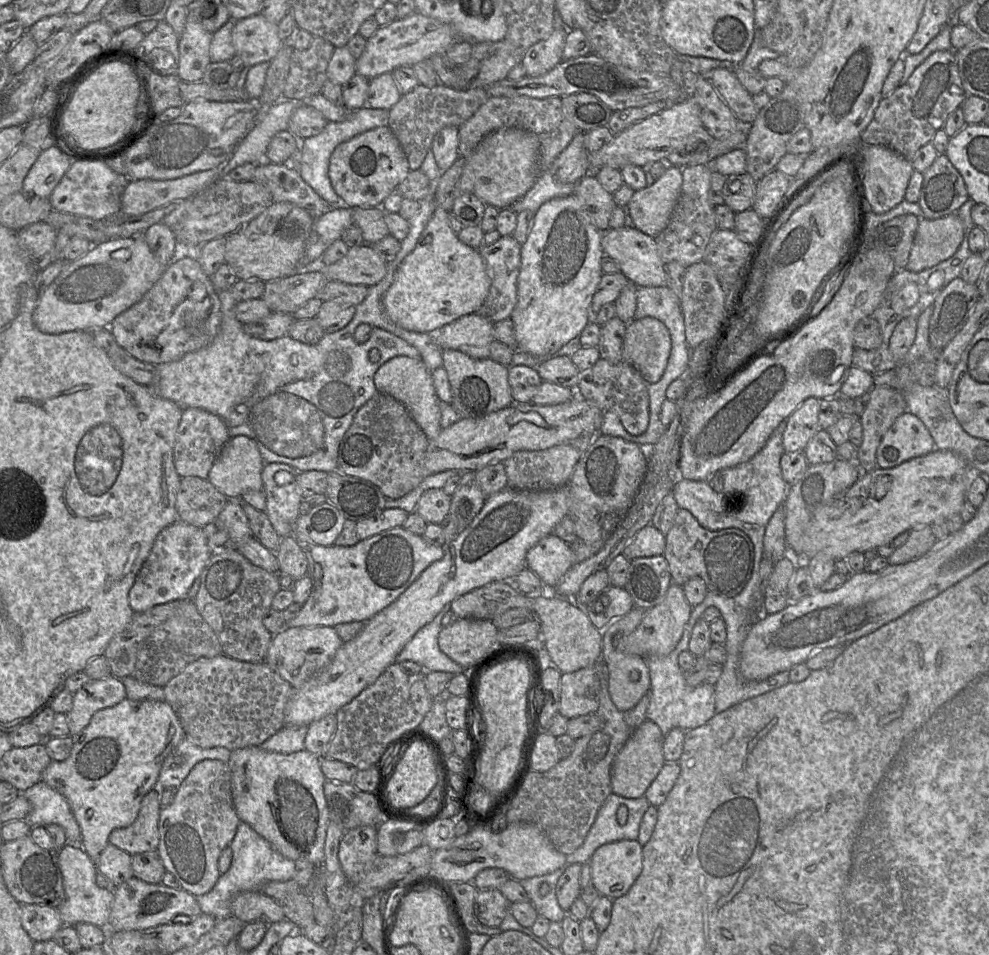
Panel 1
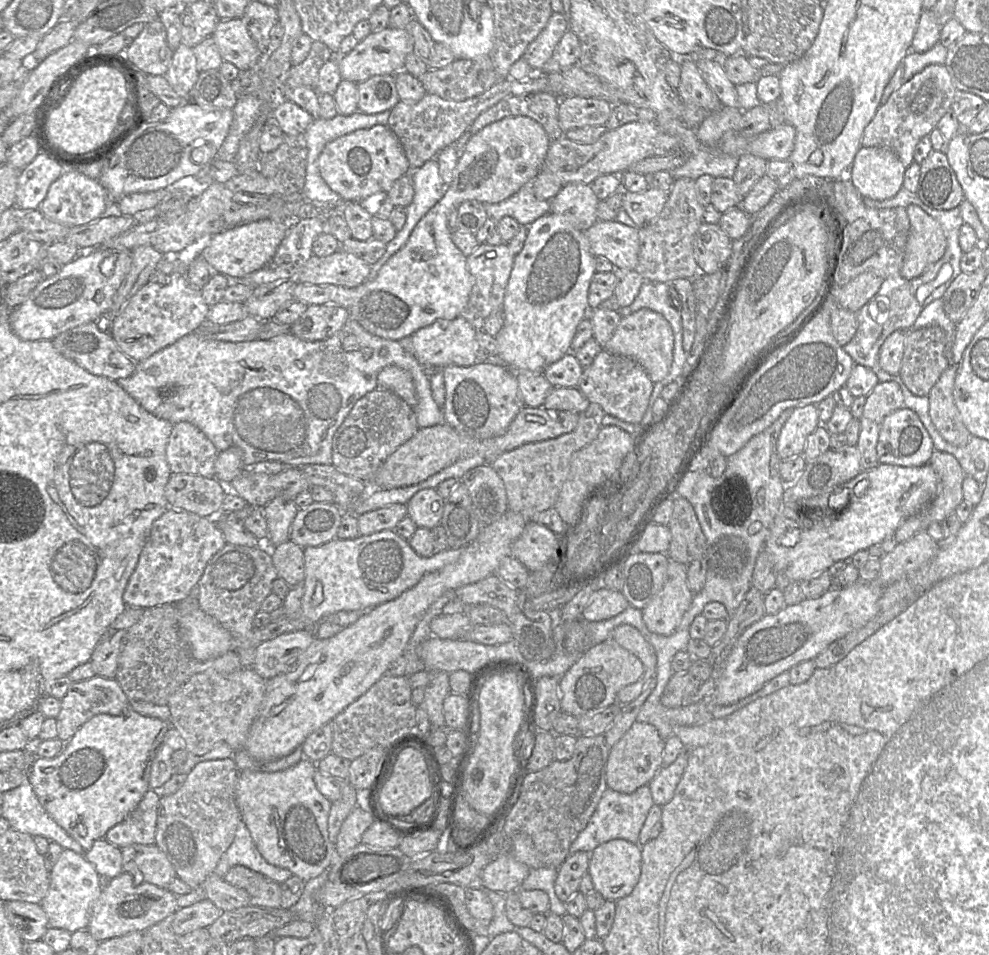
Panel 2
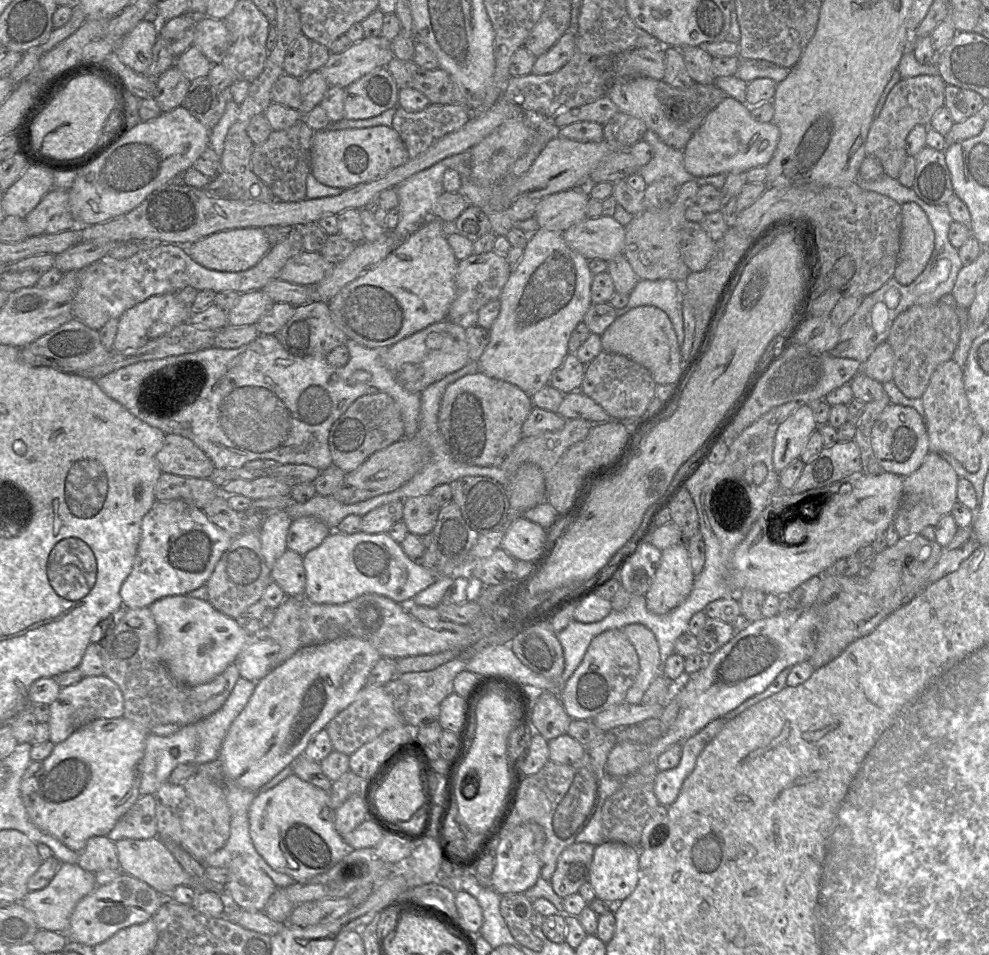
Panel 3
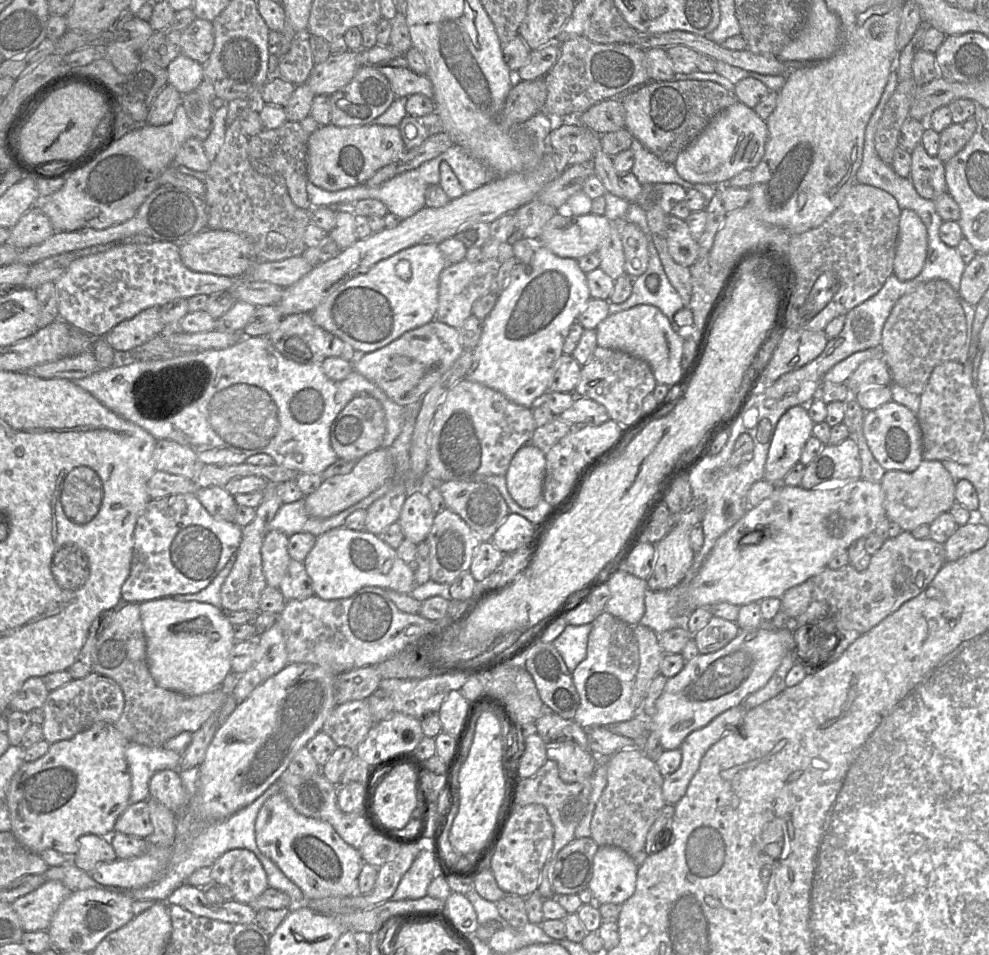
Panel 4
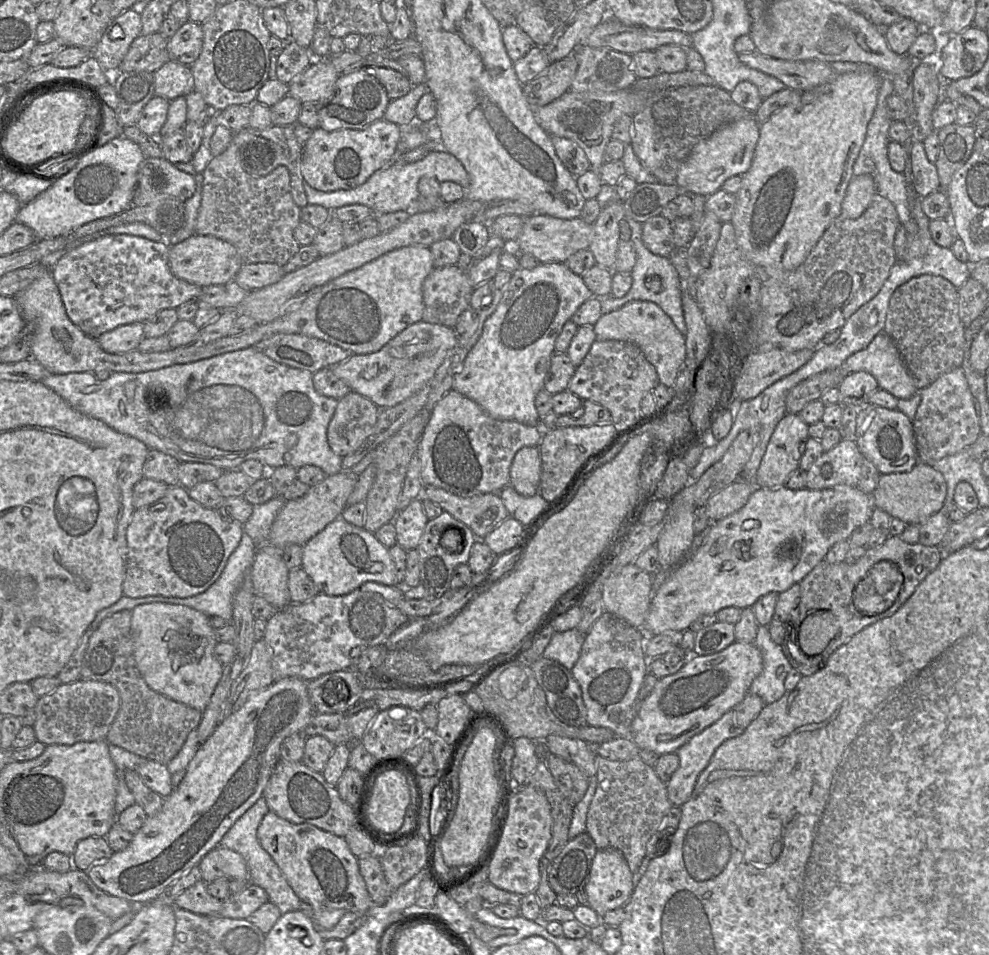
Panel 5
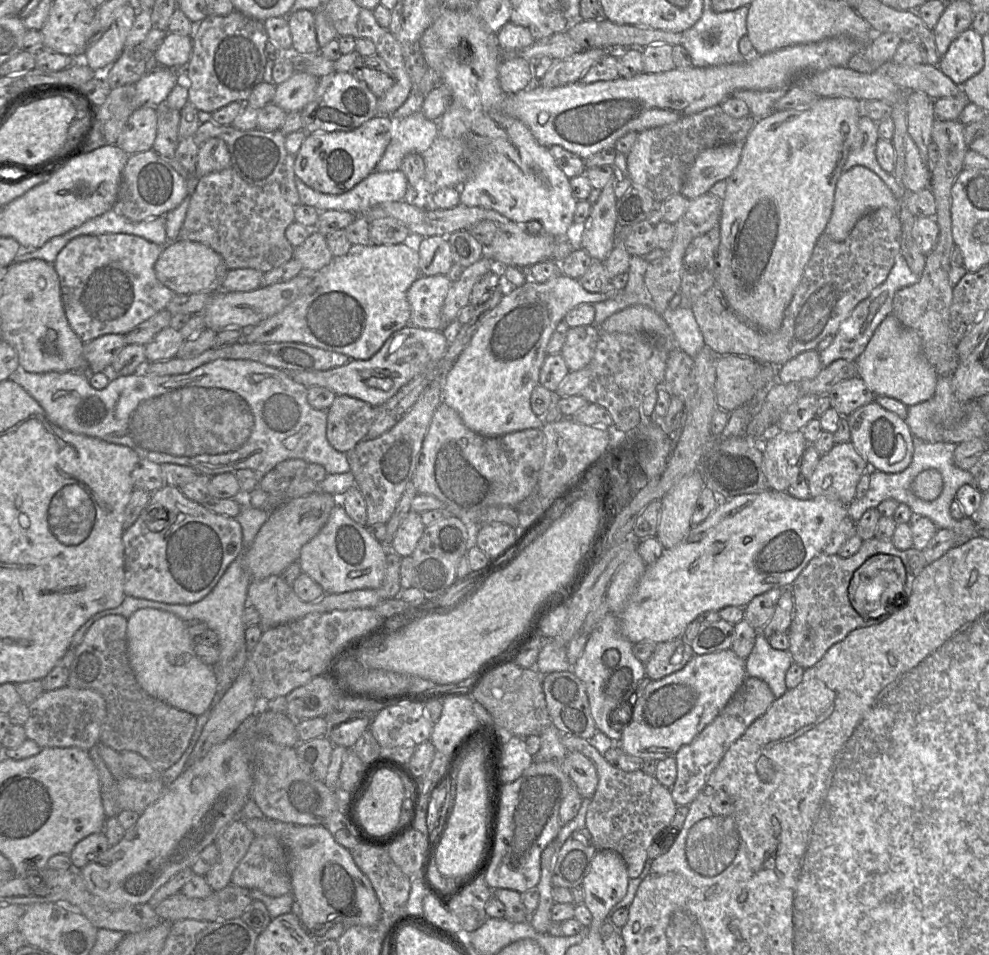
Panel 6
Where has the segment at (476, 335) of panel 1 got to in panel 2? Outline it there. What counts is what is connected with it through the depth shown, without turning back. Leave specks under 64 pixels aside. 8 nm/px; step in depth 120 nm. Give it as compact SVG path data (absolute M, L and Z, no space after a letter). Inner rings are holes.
M458 317L453 320L437 320L400 342L423 367L467 367L478 363L475 353L476 333L477 330L465 318Z

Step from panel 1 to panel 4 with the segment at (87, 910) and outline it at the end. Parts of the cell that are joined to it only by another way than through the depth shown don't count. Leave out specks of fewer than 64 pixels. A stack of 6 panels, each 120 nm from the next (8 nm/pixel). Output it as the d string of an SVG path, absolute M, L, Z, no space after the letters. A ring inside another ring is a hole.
M58 880L46 881L37 889L15 899L11 906L24 931L45 931L60 904L71 894Z

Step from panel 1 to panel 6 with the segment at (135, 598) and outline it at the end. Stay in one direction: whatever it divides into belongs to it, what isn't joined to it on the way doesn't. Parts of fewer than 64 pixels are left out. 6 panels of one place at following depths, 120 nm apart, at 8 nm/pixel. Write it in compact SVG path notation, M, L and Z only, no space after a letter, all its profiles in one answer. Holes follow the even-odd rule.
M169 485L152 493L136 522L124 532L123 544L125 595L179 605L196 603L208 595L228 566L244 552L242 528L234 517L216 514Z

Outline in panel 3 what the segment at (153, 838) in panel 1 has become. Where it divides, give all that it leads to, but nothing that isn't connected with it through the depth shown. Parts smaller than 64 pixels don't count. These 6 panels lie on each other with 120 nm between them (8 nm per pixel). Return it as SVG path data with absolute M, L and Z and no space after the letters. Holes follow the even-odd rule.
M141 795L107 837L113 842L126 838L139 840L157 837L155 806L154 795Z

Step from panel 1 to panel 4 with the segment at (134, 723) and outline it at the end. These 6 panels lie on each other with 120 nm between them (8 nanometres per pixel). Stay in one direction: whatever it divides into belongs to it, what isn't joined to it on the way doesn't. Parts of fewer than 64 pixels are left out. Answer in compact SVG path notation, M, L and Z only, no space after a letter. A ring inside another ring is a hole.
M97 723L92 727L77 733L71 739L61 740L50 744L48 751L39 759L32 762L25 762L14 774L10 781L7 792L7 804L11 820L11 832L15 838L28 850L40 854L46 849L54 849L61 854L75 855L79 850L78 839L85 834L109 835L114 833L114 826L119 816L130 805L131 775L125 757L126 747L129 741L116 729L114 724Z

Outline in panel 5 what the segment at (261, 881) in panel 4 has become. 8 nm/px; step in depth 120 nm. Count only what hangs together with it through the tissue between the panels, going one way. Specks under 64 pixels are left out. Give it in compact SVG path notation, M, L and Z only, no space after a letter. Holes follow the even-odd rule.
M219 845L202 858L198 867L202 881L206 884L222 877L250 883L244 858L239 853Z

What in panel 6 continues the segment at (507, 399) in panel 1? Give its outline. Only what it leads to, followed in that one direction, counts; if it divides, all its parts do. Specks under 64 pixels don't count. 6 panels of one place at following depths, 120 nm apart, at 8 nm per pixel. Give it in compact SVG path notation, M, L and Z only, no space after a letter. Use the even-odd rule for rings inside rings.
M441 402L423 439L411 481L418 494L434 496L443 503L449 515L459 518L468 528L478 531L477 520L487 507L515 508L536 491L544 453L545 438L541 429L526 429L497 437L485 437L470 430L454 409Z

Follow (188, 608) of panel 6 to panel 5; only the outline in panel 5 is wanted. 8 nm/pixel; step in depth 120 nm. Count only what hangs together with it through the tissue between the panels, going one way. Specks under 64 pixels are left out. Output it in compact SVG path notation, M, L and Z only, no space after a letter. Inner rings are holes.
M243 533L238 547L230 555L220 577L206 591L188 598L175 598L164 596L145 596L139 598L130 598L128 596L123 595L115 604L101 610L96 615L95 619L89 625L88 630L91 627L93 628L94 626L96 626L98 623L101 623L105 618L113 615L118 611L125 609L133 610L138 605L151 604L154 602L184 605L192 609L195 609L208 617L221 617L227 622L231 622L233 616L232 608L233 597L237 590L240 588L241 584L243 583L245 576L249 574L249 571L255 559L257 548L258 548L257 545L255 545L251 537L249 537L246 533Z

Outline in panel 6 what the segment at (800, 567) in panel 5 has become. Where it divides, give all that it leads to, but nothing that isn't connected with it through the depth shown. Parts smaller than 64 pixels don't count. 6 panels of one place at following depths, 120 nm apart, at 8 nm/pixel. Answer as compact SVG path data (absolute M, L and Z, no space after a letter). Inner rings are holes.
M768 489L759 493L743 494L727 500L721 500L710 515L699 525L692 526L688 535L682 542L671 549L664 549L662 555L653 564L646 567L636 589L628 599L624 610L617 615L621 633L630 642L653 641L655 643L671 641L681 636L689 623L695 620L700 614L707 611L720 611L727 606L746 607L750 601L771 589L790 588L801 571L818 554L823 552L832 533L837 529L841 521L848 516L848 505L827 497L810 497L800 500L792 497L786 492Z

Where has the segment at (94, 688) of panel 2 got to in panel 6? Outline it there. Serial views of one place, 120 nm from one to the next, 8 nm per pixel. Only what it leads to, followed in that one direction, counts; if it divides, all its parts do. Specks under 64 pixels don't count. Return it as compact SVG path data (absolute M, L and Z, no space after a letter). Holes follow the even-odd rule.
M65 686L44 691L28 707L29 718L23 727L27 738L35 741L41 748L77 747L89 751L100 742L100 731L106 717L106 702L94 690Z

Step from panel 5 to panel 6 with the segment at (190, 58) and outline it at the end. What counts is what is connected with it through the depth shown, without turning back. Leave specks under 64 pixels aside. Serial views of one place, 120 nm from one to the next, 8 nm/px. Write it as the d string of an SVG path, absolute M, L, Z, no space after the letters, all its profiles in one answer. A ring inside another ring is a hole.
M168 33L160 47L154 52L158 65L171 69L184 69L192 54L192 38Z

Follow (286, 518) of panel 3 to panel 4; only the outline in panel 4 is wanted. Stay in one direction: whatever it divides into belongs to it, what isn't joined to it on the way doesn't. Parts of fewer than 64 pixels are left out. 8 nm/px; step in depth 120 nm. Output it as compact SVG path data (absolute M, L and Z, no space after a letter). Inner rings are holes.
M279 531L266 533L261 546L262 568L268 586L279 588L280 583L287 571L291 558L288 554L288 536Z

